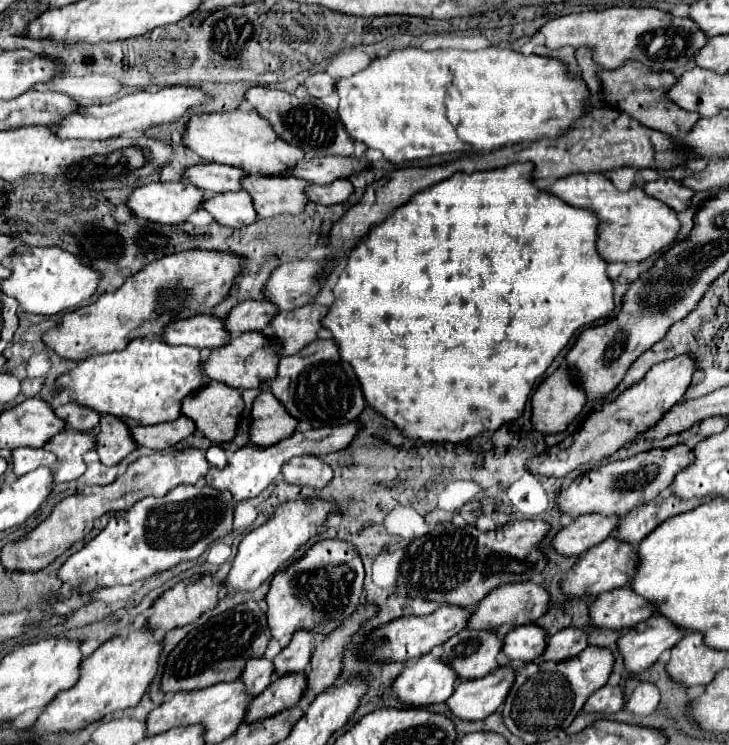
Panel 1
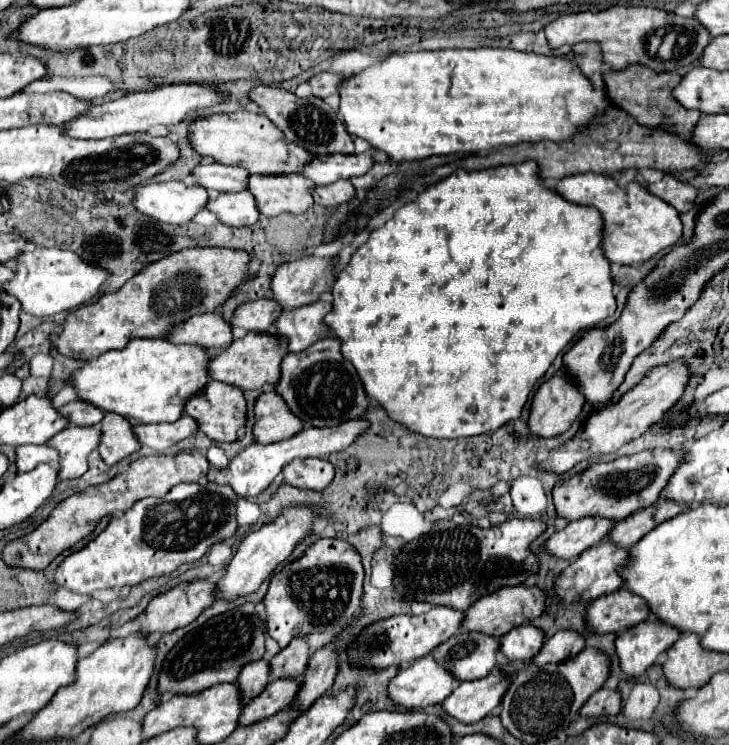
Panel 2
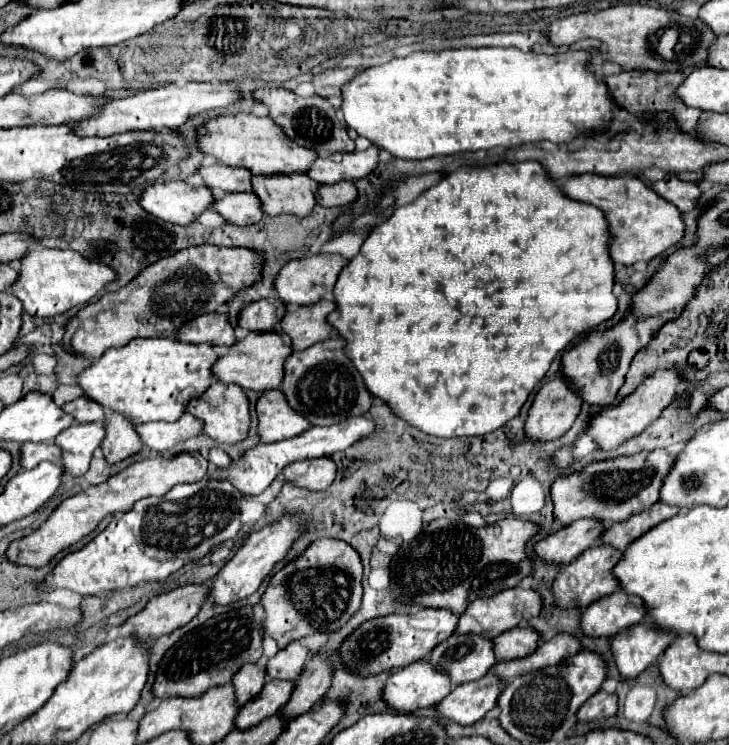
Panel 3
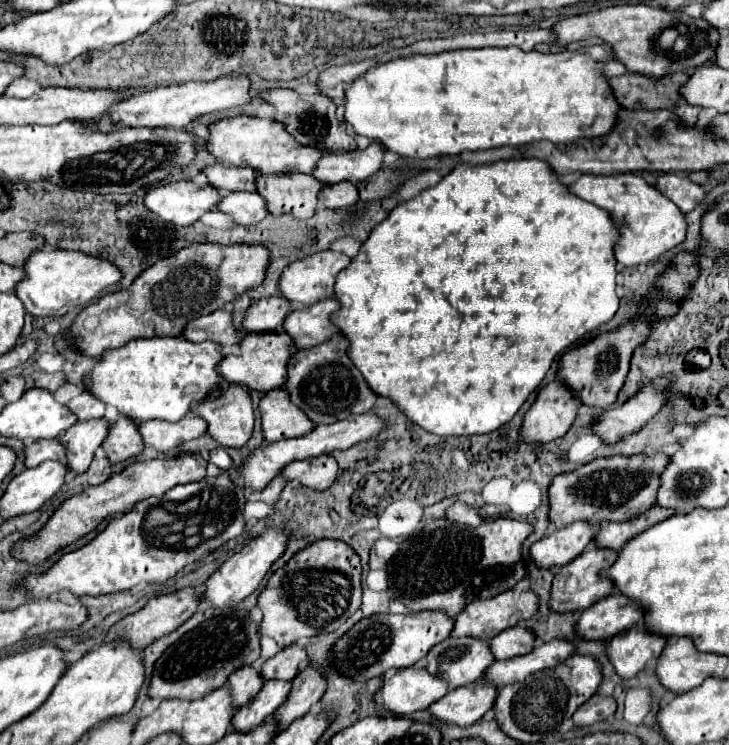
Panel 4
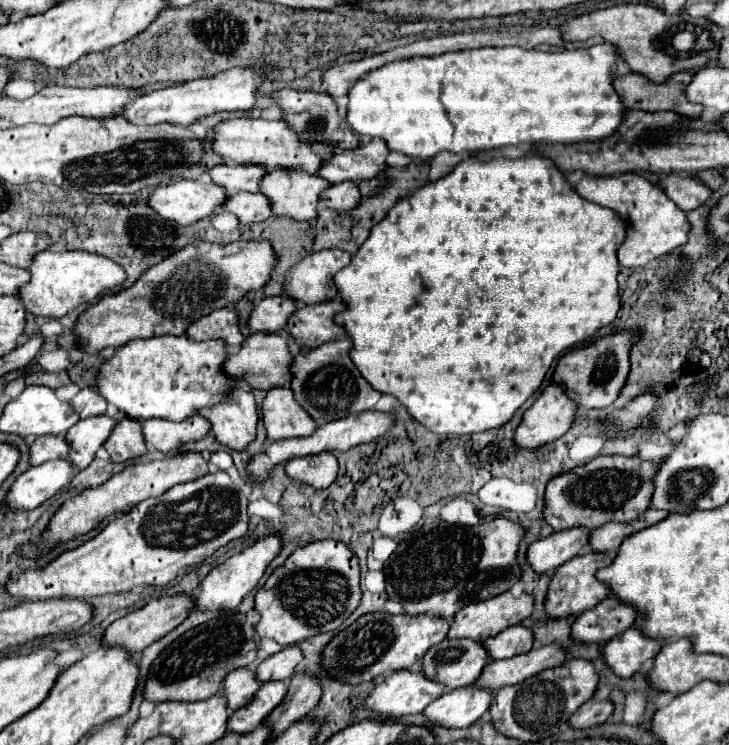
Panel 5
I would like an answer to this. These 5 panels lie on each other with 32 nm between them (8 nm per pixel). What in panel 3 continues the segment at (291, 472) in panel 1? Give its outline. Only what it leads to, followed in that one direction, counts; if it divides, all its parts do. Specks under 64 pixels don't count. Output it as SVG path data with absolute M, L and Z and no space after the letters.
M330 458L296 460L284 468L286 482L308 490L324 490L336 478L336 464Z

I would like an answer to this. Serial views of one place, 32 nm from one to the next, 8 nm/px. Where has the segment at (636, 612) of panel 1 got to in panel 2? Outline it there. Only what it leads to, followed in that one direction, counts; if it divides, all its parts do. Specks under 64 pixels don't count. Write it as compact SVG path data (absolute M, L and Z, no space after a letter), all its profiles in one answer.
M618 588L608 596L600 596L588 604L586 626L592 632L622 632L650 616L650 606L644 598Z

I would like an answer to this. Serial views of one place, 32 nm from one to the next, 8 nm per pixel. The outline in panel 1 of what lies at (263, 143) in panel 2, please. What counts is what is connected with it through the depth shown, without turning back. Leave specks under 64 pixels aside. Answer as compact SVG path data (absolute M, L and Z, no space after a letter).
M232 110L232 112L214 112L214 114L194 114L182 132L182 144L196 152L202 160L208 162L220 162L236 166L248 174L288 174L292 164L304 156L300 148L284 144L268 128L268 122L262 116L256 116L256 112L246 110Z

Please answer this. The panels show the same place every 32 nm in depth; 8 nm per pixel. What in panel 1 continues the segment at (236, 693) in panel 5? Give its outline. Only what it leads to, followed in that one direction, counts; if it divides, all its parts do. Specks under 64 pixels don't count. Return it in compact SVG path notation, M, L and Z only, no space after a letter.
M262 656L262 658L252 658L252 660L248 660L242 678L244 678L244 682L246 682L248 692L250 692L252 696L258 696L260 692L264 692L264 690L270 686L272 674L274 674L274 664Z

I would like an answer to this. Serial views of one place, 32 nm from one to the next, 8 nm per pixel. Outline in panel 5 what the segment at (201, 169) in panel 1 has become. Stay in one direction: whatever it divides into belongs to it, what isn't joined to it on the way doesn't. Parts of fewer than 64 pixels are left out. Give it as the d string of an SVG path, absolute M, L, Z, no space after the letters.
M218 164L208 170L214 184L222 186L224 190L236 192L256 192L256 184L260 182L260 176L264 176L264 168L256 166L240 166L240 164Z

